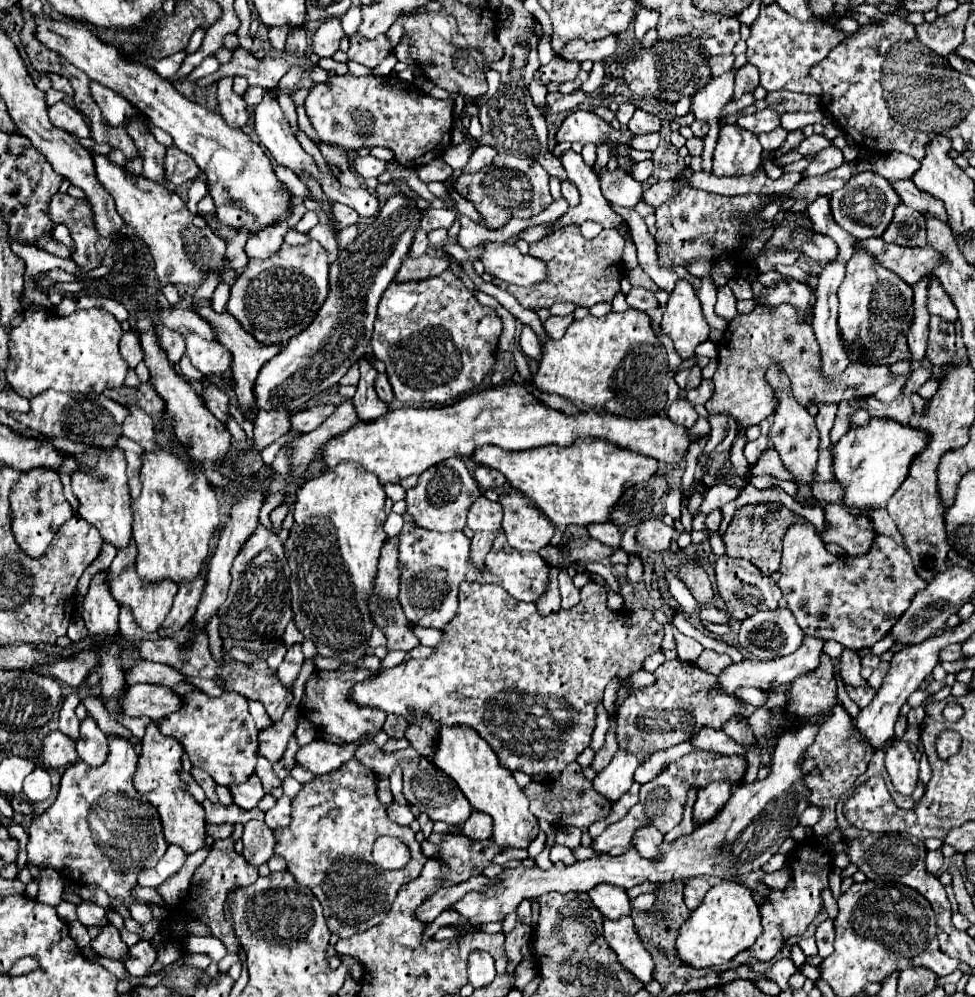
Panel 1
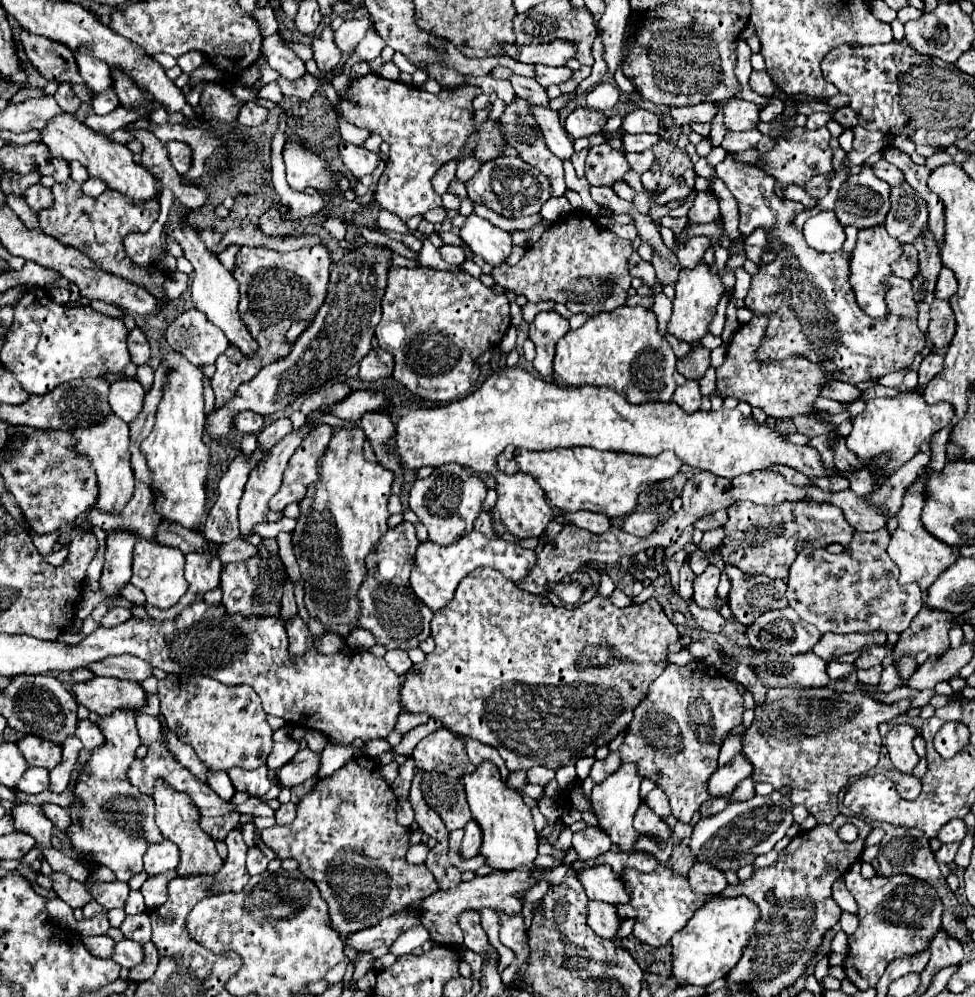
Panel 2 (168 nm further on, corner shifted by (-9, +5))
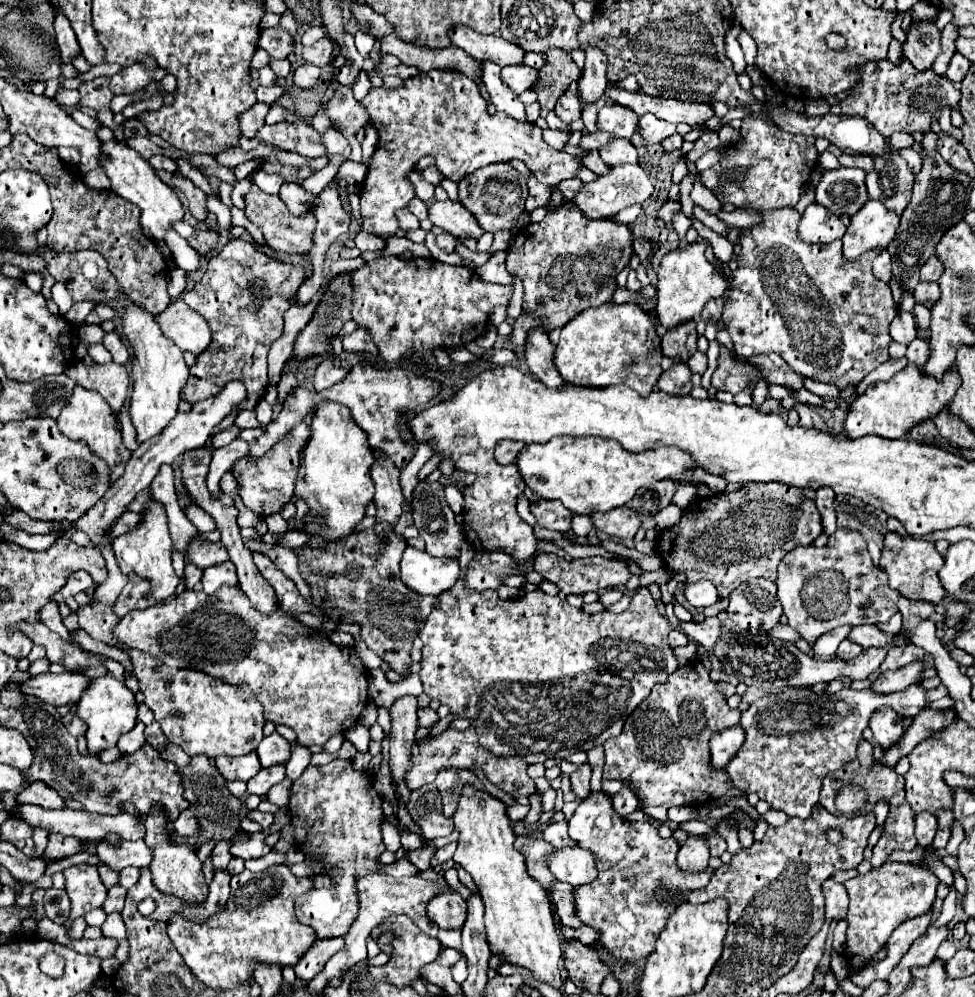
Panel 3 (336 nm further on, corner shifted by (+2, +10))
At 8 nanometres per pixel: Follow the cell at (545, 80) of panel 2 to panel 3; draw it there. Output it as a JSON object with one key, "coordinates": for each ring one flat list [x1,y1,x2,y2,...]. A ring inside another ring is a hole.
{"coordinates":[[508,65,502,69,502,79,514,93,522,93,532,89,532,85,538,81,538,71,528,65]]}

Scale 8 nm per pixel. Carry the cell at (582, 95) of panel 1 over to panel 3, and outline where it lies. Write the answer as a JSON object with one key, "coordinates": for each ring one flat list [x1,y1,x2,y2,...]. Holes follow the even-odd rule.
{"coordinates":[[396,35,380,37,382,51,396,55,402,63,420,67,420,71,432,71,432,69,448,69,448,71,460,71,472,81,478,83,480,93,486,95,484,81,482,81,482,61,474,59,472,55,464,53,464,49,458,47,446,47,446,49,428,49,424,45,410,45,400,41]]}

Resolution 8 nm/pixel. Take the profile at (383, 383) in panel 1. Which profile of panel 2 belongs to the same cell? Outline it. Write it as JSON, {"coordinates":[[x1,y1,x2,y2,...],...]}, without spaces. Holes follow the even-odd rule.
{"coordinates":[[371,348,371,354,363,358,359,378,361,380,379,380,389,378,393,372,393,358,383,348]]}

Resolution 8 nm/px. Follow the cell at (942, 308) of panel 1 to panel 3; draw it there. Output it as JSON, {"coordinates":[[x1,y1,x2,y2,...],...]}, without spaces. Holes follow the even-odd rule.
{"coordinates":[[930,257,930,259,926,261,926,265,922,265,922,269,920,269,920,279,922,279,924,283,928,283,928,281,938,281,938,277,942,275,942,271,944,271,944,267,940,265,940,259,938,259,938,257]]}

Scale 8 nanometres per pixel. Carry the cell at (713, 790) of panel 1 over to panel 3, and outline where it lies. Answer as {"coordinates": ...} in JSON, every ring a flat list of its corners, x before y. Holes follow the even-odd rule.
{"coordinates":[[738,725,726,729,724,733,716,733,716,737,712,737,710,743,710,753,712,753,710,765,714,769,724,769,740,751,742,743,744,743,744,731]]}

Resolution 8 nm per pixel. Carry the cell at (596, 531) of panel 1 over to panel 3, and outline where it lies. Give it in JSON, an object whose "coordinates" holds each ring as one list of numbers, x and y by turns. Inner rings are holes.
{"coordinates":[[536,499,530,503,530,511,536,515,536,521,540,527,568,533,572,529,572,517,574,513,560,505,560,501,548,501,548,499]]}

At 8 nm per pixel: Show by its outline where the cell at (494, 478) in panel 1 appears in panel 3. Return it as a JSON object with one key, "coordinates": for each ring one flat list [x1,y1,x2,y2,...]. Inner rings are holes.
{"coordinates":[[504,439,504,441,500,441,500,443,496,445,494,457,496,457,496,461,498,461,500,465,510,465,510,463,514,463,514,459,516,459,516,455,518,455,518,451,520,451,522,447,524,447,524,443,520,443,520,441]]}

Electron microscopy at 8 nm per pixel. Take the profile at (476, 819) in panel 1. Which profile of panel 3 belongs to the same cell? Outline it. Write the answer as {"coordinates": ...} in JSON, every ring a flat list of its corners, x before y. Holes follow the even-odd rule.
{"coordinates":[[448,843,448,845,444,845,444,847,440,847,440,849,436,851,436,855,432,857,432,867,436,867,436,865,442,865,444,861,448,861,448,859,452,859,452,855,454,855,454,851,456,851,456,843]]}

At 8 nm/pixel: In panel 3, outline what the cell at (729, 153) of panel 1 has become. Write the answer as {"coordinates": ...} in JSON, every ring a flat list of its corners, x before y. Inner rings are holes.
{"coordinates":[[778,207,778,209,768,209,768,211,756,211,760,213,760,223,752,225,752,227,744,227,740,229,740,247,742,251,738,253,736,261,738,261,738,269,732,273,732,281,730,281,730,295,724,297,724,313,722,313,722,319,724,319,724,325,730,329,730,335,732,335,732,341,734,341,734,351,740,359,748,359,748,357,754,357,754,355,764,355,764,353,778,353,782,355,782,359,800,375,808,377,808,379,814,379,814,381,822,381,822,383,836,383,840,385,842,389,846,385,856,385,860,383,870,371,874,371,878,365,886,363,890,359,888,355,888,347,892,343,892,337,888,333,888,327,892,323,892,319,896,317,898,313,898,305,894,303,894,297,892,297,892,289,888,283,884,281,878,281,872,273,872,261,874,257,880,253,864,253,864,257,860,257,860,261,852,261,852,263,844,263,842,261,842,241,836,239,832,243,820,243,820,245,808,245,804,241,800,241,796,237,796,221,800,219,800,213,794,209,794,207],[842,375,846,375,846,381,838,381]]}

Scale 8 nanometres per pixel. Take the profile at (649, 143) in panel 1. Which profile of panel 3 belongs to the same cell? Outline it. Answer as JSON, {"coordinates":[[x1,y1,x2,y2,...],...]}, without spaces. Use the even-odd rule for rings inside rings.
{"coordinates":[[596,131,596,133,586,133,586,135,582,135,580,147,586,149,586,151,592,151,592,149,600,149,600,147,608,145,610,141,612,141,612,135,610,135,610,133]]}

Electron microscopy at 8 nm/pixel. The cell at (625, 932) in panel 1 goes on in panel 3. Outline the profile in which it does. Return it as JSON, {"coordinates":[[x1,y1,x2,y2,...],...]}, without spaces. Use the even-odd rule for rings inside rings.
{"coordinates":[[556,881,556,885,552,887,550,901,552,901,554,909,558,909,558,915,560,915,560,919,562,919,562,925,566,925,566,927,574,927,574,929,584,925,584,923,580,921,578,913,576,913,574,887,572,887,572,885]]}

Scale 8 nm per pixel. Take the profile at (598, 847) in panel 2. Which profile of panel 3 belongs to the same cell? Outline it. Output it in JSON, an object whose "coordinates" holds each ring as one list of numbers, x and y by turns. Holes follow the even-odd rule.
{"coordinates":[[552,821,546,831,544,831,544,841,552,843,556,849,562,849,562,847,576,847,578,843,570,839,568,835,568,825,566,821]]}

